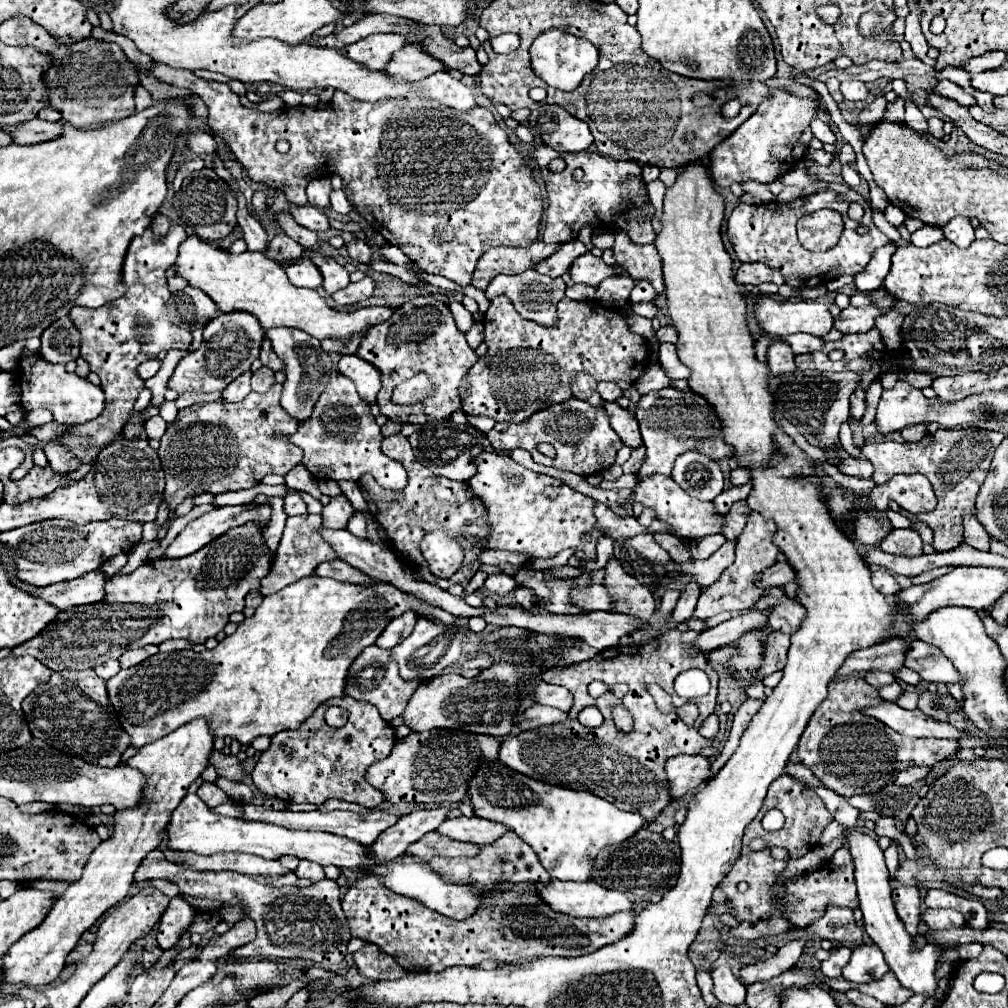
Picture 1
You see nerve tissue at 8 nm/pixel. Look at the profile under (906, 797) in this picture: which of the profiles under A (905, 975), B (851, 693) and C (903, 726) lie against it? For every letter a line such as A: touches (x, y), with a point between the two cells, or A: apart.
A: touches (853, 806)
B: touches (872, 792)
C: apart

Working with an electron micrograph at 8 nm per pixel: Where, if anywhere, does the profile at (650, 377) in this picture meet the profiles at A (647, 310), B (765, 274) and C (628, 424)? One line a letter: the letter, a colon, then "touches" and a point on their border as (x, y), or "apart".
A: apart
B: apart
C: apart

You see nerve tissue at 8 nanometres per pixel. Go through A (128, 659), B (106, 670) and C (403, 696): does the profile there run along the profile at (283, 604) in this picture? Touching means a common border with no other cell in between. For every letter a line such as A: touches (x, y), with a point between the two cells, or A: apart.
A: touches (142, 661)
B: touches (113, 675)
C: touches (352, 663)

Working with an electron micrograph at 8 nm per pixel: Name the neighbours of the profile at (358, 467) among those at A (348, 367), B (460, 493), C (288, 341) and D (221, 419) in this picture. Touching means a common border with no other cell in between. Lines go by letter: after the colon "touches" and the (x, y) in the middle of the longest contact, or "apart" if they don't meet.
A: touches (354, 385)
B: touches (395, 460)
C: touches (317, 399)
D: touches (302, 450)

